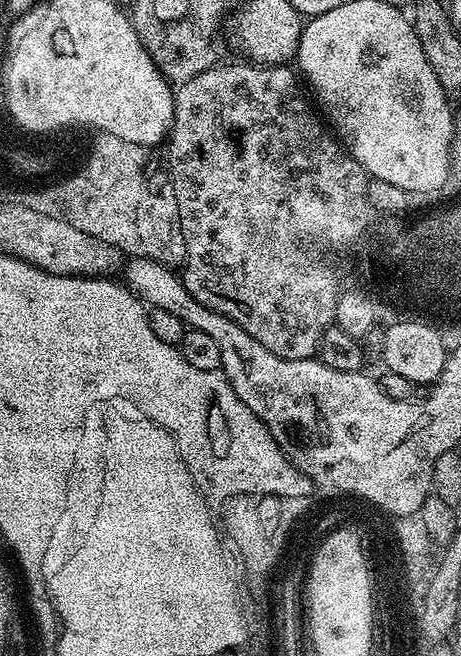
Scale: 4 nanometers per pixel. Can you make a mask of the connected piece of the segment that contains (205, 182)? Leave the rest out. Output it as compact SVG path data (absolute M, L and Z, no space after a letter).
M253 62L243 63L217 63L215 66L206 69L202 74L198 74L179 85L174 92L176 105L174 106L172 129L168 132L166 149L168 148L169 166L167 165L167 167L170 169L172 184L176 187L178 214L180 215L181 230L184 232L186 254L188 255L187 263L182 268L182 279L186 290L194 299L202 302L215 312L216 306L218 306L217 313L224 316L224 292L222 292L222 284L218 282L220 272L214 272L214 270L218 270L218 266L240 268L240 282L244 282L244 284L254 282L254 290L256 288L260 290L260 286L264 288L262 308L258 306L256 310L252 310L256 340L262 342L262 346L266 346L266 350L278 354L278 358L311 360L320 351L320 339L324 336L324 331L333 327L336 318L336 307L342 291L340 271L344 268L344 259L347 258L348 252L354 251L359 246L360 239L368 232L368 216L370 217L369 177L361 174L357 161L345 151L341 143L326 127L325 121L321 119L317 109L310 103L306 92L306 97L304 97L304 92L300 89L301 81L295 71L293 71L294 73L291 72L291 67L265 66Z

